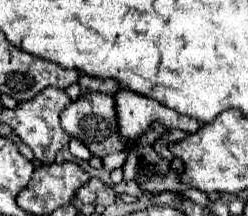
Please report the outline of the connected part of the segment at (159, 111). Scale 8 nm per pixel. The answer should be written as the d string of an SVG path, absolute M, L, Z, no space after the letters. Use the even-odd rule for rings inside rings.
M121 88L115 94L115 108L117 108L117 132L123 142L129 142L129 148L133 146L133 140L147 132L153 122L159 122L167 128L179 128L185 132L197 132L199 122L181 116L179 112L165 108L161 102L151 100L147 96L141 96L137 92L131 92L127 88Z

